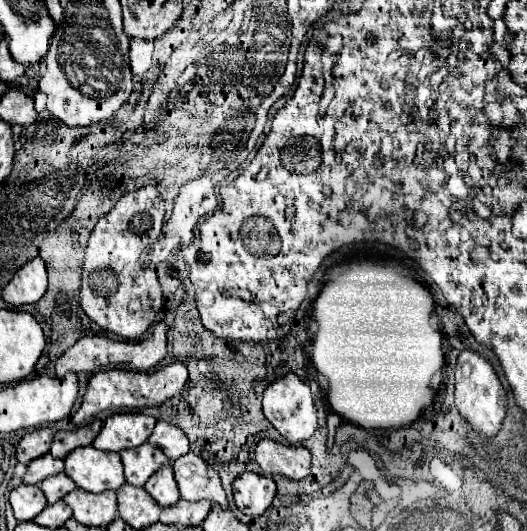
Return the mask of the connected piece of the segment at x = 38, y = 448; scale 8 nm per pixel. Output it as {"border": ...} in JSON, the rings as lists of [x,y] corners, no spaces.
{"border":[[[38,428],[38,430],[32,430],[28,432],[20,442],[18,442],[18,448],[16,448],[16,458],[20,464],[28,466],[34,458],[40,458],[44,454],[50,452],[50,446],[52,446],[52,430],[50,428]]]}

